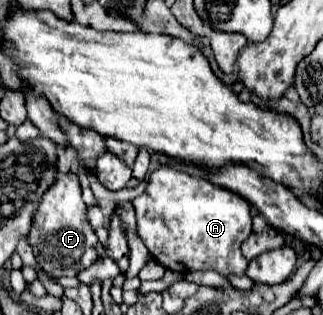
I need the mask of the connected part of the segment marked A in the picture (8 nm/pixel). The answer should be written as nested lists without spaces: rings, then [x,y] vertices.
[[[160,166],[148,180],[142,196],[132,200],[136,210],[138,236],[150,254],[168,270],[216,270],[222,276],[242,276],[248,260],[240,252],[240,244],[252,232],[250,204],[232,190],[214,186],[204,178]]]

